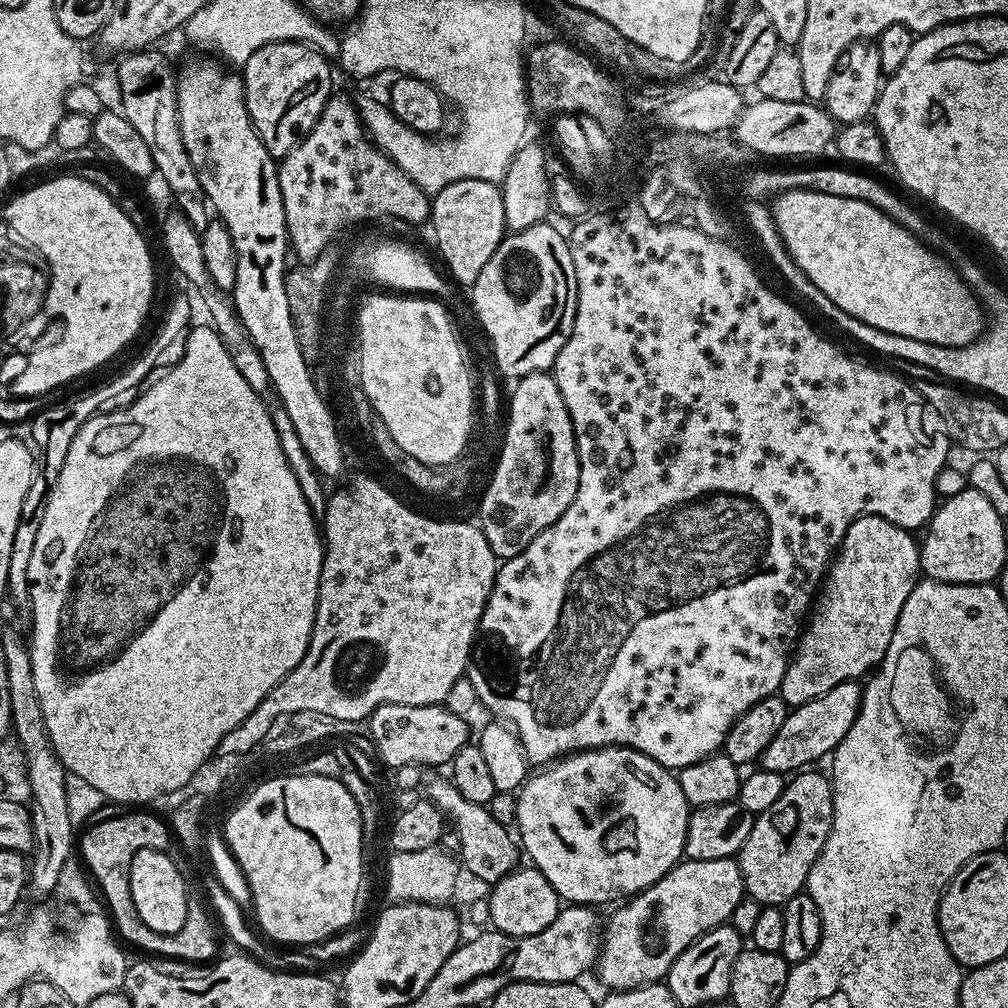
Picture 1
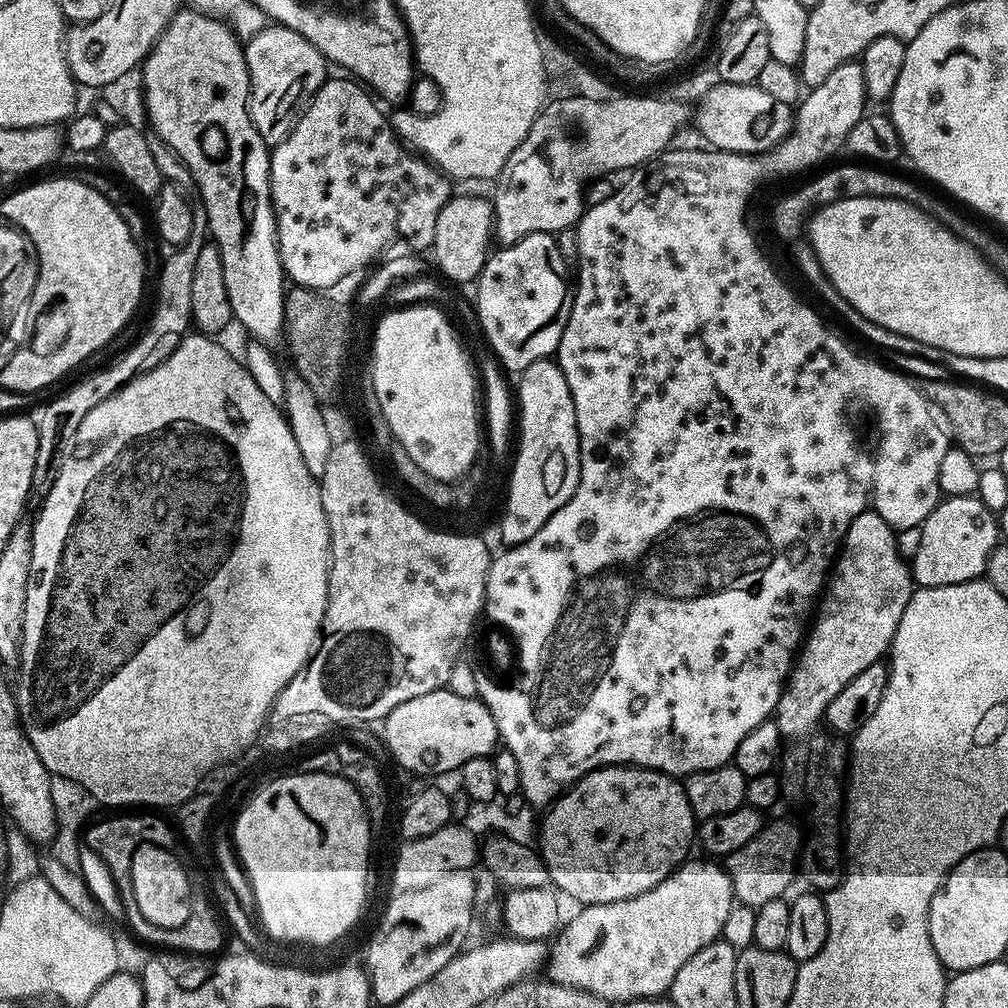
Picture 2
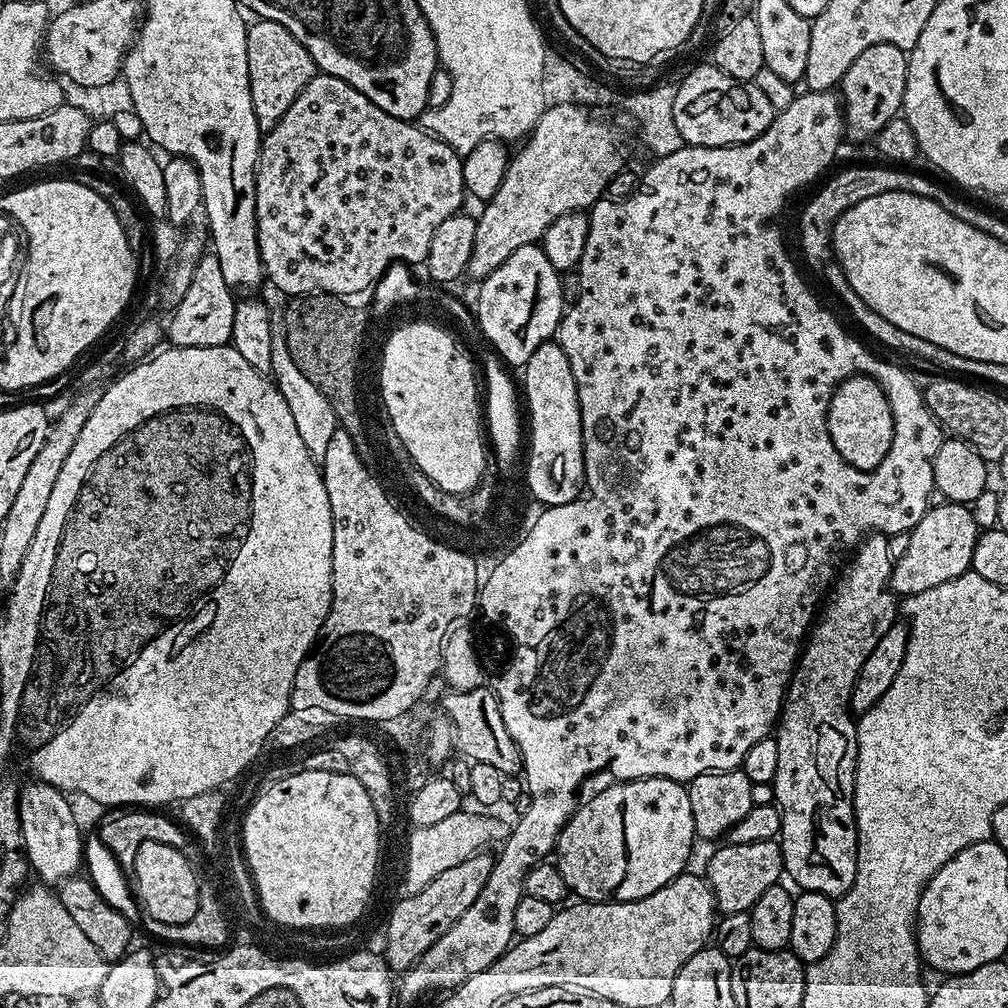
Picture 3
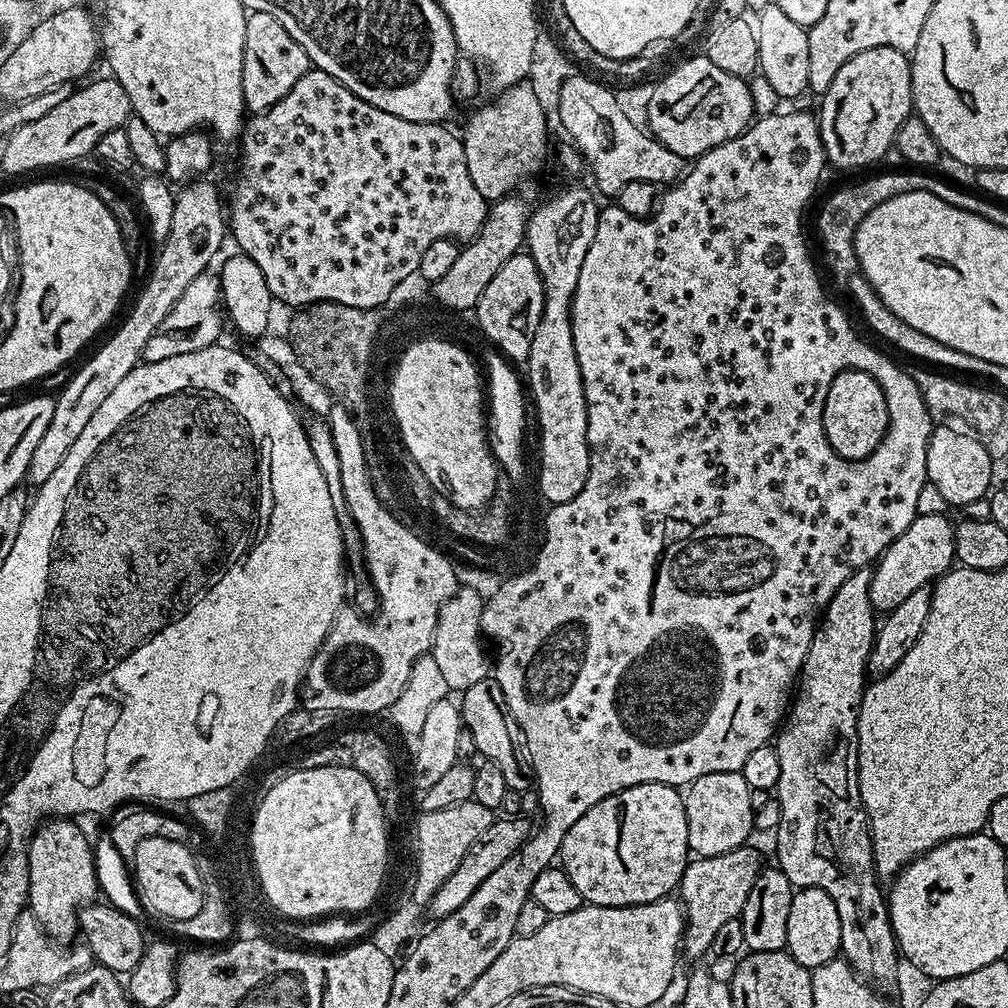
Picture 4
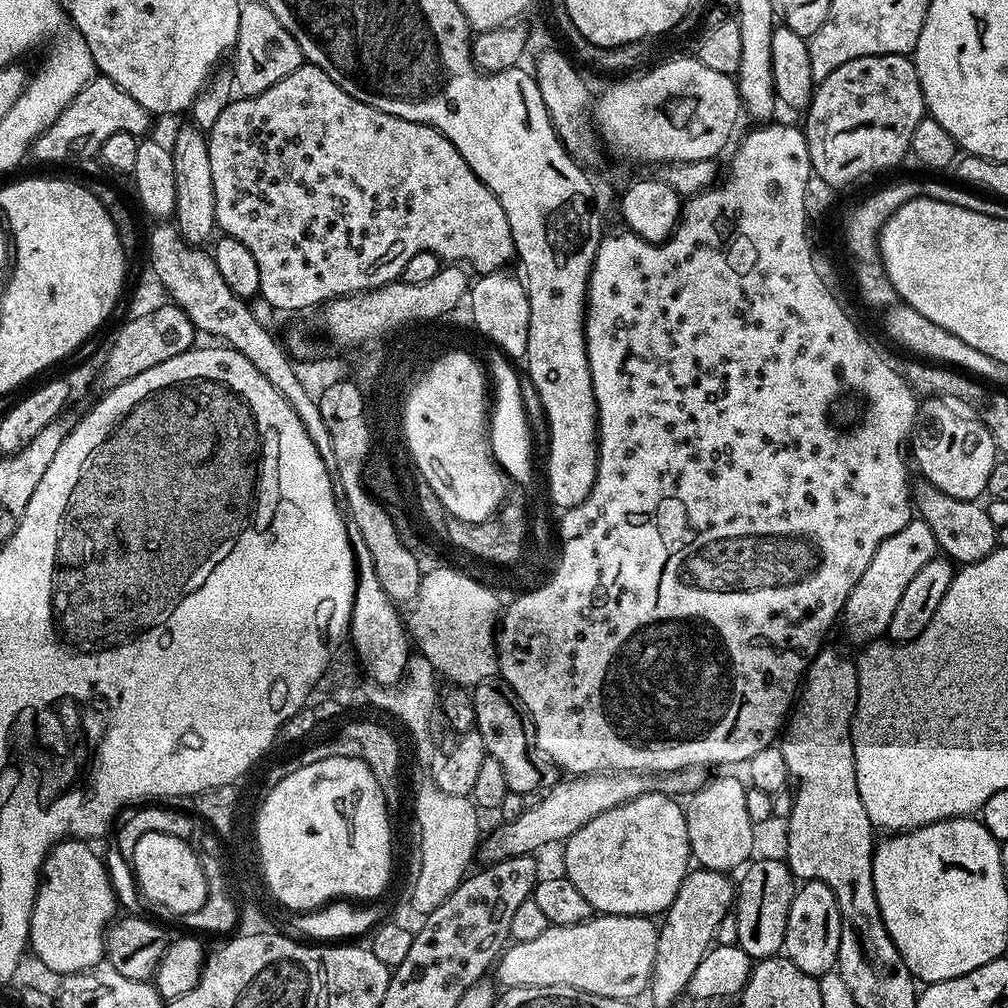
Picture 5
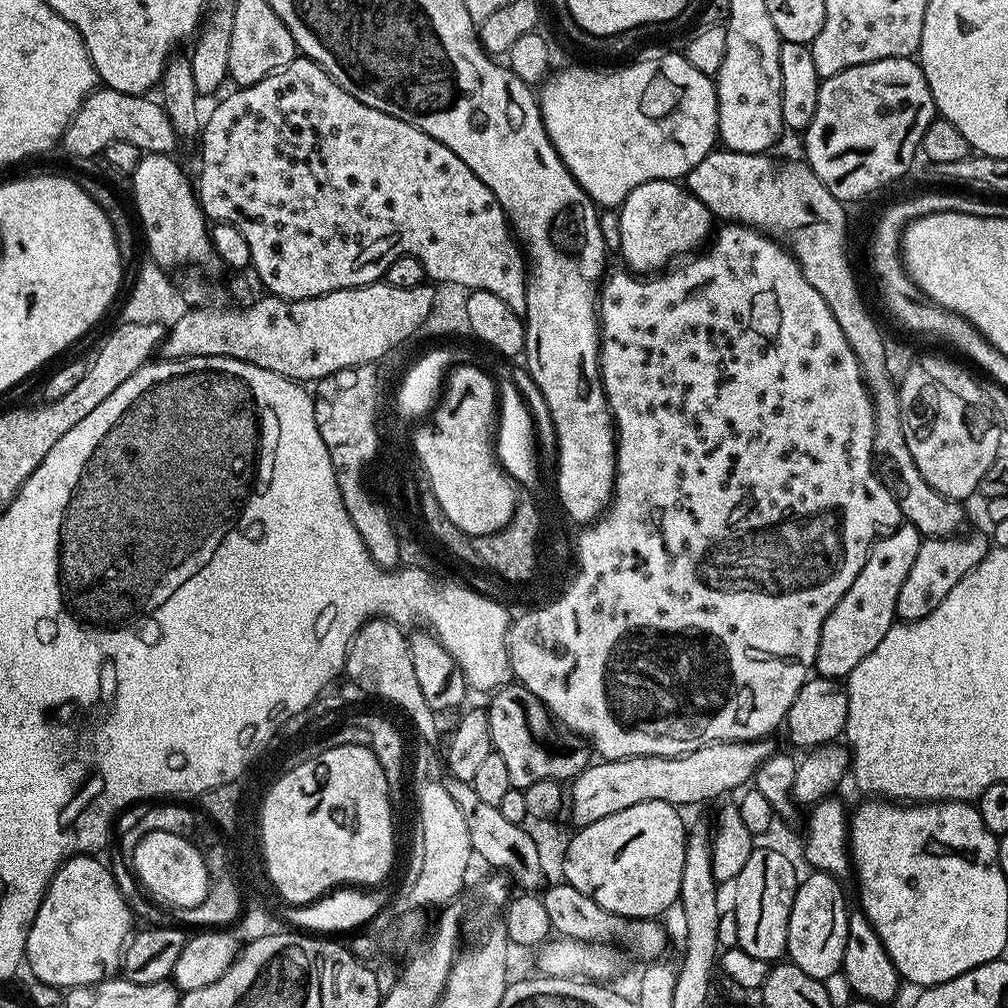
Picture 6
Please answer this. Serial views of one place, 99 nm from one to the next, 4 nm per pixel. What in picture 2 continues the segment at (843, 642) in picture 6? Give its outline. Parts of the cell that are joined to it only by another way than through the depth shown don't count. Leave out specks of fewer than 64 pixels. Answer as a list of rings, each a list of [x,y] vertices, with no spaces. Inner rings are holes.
[[[973,494],[970,496],[950,496],[941,499],[937,504],[935,510],[924,519],[923,524],[918,529],[918,535],[920,535],[920,545],[916,548],[916,553],[910,556],[910,567],[912,569],[913,581],[921,588],[937,588],[938,586],[950,586],[951,584],[965,584],[971,580],[979,580],[988,571],[988,559],[990,554],[996,549],[998,543],[998,520],[997,517],[991,512],[984,503],[980,501],[979,496]]]

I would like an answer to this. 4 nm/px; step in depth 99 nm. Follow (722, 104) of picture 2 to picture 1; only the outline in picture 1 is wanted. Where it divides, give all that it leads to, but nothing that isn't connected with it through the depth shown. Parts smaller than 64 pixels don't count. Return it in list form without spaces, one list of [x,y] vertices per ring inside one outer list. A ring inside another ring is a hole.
[[[763,98],[749,103],[734,125],[734,139],[756,150],[764,158],[770,156],[816,156],[833,143],[838,125],[828,109],[804,100],[778,102]]]

